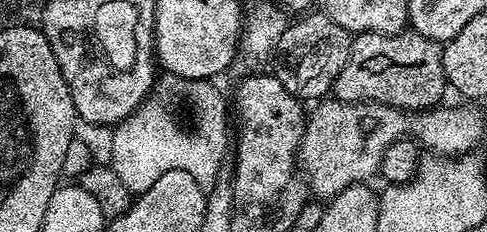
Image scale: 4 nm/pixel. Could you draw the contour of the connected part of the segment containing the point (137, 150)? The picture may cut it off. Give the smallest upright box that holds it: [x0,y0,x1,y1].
[108,80,228,194]

